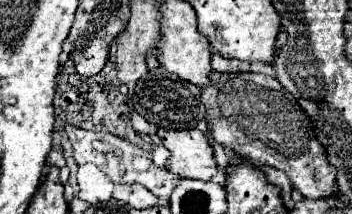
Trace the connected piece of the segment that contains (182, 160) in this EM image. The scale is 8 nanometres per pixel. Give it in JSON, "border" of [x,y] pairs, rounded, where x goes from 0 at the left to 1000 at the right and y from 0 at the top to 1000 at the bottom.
{"border":[[[449,603],[443,621],[460,650],[460,678],[483,706],[472,790],[506,827],[597,846],[614,808],[608,706],[591,650],[563,603]]]}

